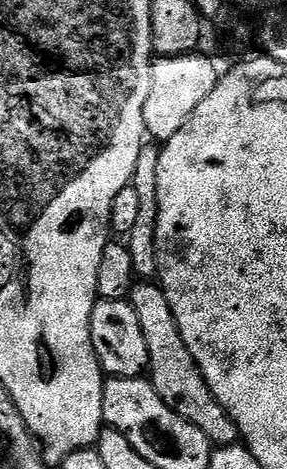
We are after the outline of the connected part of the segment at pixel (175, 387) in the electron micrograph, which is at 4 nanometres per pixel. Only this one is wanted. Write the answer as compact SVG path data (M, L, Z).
M137 284L127 299L135 308L135 316L139 316L139 328L143 328L143 340L147 340L149 383L159 392L163 404L171 408L187 424L195 424L203 436L212 442L214 447L231 446L238 441L239 435L235 420L223 412L219 400L211 396L211 388L207 388L207 380L203 380L203 372L199 372L199 364L195 364L195 356L187 352L187 344L183 344L183 336L179 336L179 324L175 324L175 312L171 312L171 304L167 304L167 296L157 284Z

